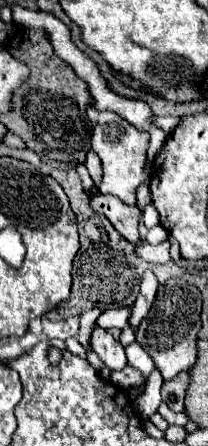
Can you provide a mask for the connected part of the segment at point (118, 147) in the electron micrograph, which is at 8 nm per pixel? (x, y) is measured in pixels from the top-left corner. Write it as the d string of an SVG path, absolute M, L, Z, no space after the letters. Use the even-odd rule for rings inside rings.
M92 105L88 107L88 117L94 123L92 149L102 161L102 181L96 185L96 189L100 193L112 193L128 205L136 205L136 189L142 183L150 183L150 175L148 175L148 169L146 169L148 133L132 127L120 115L112 113L112 111L100 113Z

